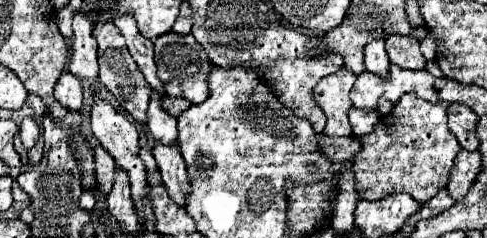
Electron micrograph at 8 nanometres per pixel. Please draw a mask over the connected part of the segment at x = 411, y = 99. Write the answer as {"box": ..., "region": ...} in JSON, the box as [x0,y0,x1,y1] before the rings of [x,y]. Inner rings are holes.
{"box":[355,94,461,204],"region":[[[403,94],[403,98],[395,104],[391,114],[381,116],[377,128],[371,134],[359,138],[361,150],[355,154],[355,178],[359,180],[361,198],[379,200],[393,192],[405,192],[413,196],[419,204],[425,204],[429,198],[437,194],[439,188],[447,186],[447,178],[455,154],[461,150],[457,138],[447,128],[447,108],[449,108],[447,102],[431,104],[427,100],[421,100],[415,94]]]}

